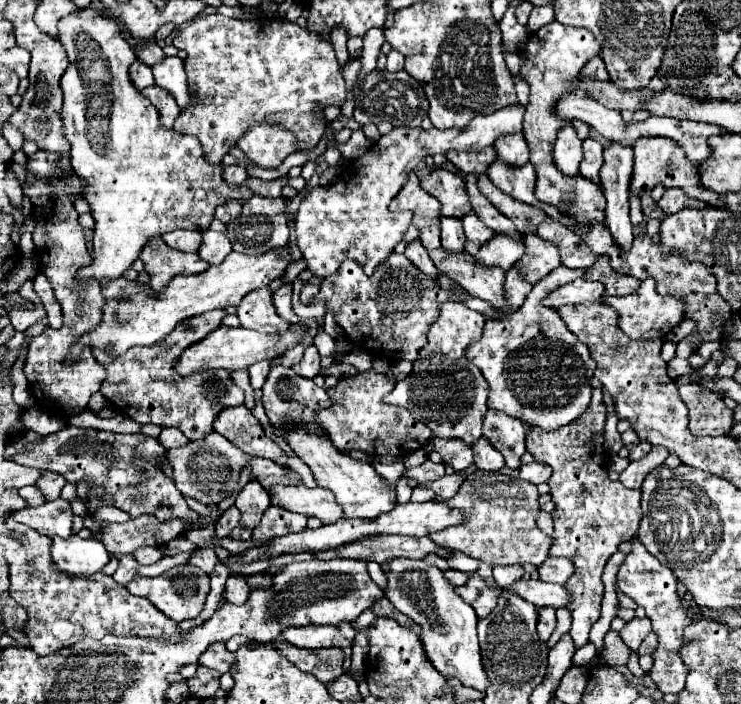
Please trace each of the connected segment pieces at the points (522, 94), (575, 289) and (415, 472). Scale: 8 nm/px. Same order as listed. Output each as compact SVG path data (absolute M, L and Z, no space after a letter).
M513 76L513 80L515 83L518 102L526 107L529 102L529 86L526 81L521 81L523 79L521 79L520 77Z
M576 278L574 282L556 288L550 296L546 296L544 304L548 308L560 308L564 304L580 304L580 302L598 302L602 300L604 286L600 282L590 282L584 278Z
M426 460L424 464L416 466L416 468L406 468L404 478L418 478L420 482L434 482L440 480L444 476L444 464L434 464L432 460Z

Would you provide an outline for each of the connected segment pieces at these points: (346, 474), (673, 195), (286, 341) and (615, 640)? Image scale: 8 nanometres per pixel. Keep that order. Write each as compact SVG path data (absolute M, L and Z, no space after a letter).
M294 420L274 426L274 432L282 436L294 450L294 454L312 470L316 484L334 492L338 504L344 510L344 518L374 520L374 516L390 512L396 506L396 484L390 484L384 478L380 478L380 474L368 460L358 460L346 452L336 450L326 434L314 434L308 428L294 424Z
M670 188L664 192L664 196L660 198L658 206L666 212L666 214L672 214L672 212L680 212L684 208L704 208L706 204L702 200L694 200L690 196L686 196L686 192L682 188Z
M216 328L214 332L210 332L204 340L192 344L190 348L186 348L182 352L182 356L178 356L176 360L176 372L180 376L190 376L194 372L202 372L202 370L240 370L240 368L250 368L252 364L260 362L260 360L270 360L270 358L278 358L284 350L296 346L300 342L304 334L304 328L290 328L284 334L262 334L262 332L254 332L248 328Z
M610 630L608 634L606 634L606 638L604 638L604 662L608 664L608 666L626 666L626 662L628 662L628 658L634 654L634 650L630 650L624 642L622 642L622 638L620 638L620 634L618 632L614 632L614 630Z

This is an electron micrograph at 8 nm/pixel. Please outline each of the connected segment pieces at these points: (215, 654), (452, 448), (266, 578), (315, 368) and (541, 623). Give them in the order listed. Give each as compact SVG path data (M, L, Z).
M224 642L210 644L210 648L206 648L206 652L200 656L200 664L224 674L230 672L230 664L234 664L234 654L226 650Z
M432 438L430 440L438 454L442 454L444 462L452 466L456 472L466 470L472 464L472 450L462 440L444 440L444 438Z
M270 572L252 574L252 576L246 578L246 584L250 586L250 590L254 590L254 588L270 588L270 584L272 584L272 574L270 574Z
M314 344L306 346L304 358L302 358L296 366L292 366L292 368L294 368L296 374L300 374L300 376L304 376L304 378L314 378L314 376L318 376L318 374L320 374L320 354L318 354L316 346L314 346Z
M538 608L538 636L540 640L548 642L550 634L554 632L556 628L556 614L552 608Z

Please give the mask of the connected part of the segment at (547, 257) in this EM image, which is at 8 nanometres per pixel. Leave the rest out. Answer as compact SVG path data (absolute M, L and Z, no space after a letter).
M526 234L524 244L526 244L526 250L514 268L524 276L526 282L536 284L540 278L548 276L554 268L562 264L558 248L538 238L536 234Z

